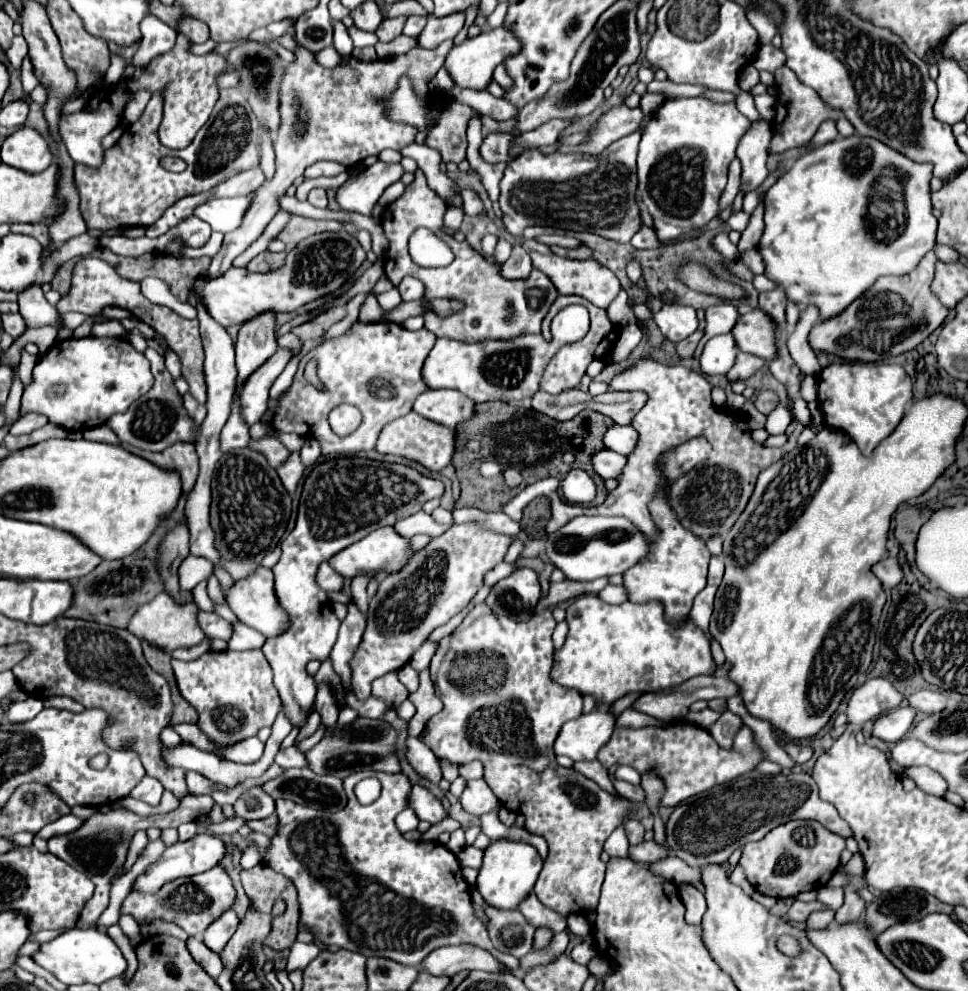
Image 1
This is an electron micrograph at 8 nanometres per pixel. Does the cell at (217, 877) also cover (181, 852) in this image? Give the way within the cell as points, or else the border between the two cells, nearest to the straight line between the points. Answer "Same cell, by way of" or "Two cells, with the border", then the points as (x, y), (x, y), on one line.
Two cells, with the border (147, 895), (159, 893), (160, 889), (165, 884), (168, 884), (168, 881), (193, 877), (198, 873), (208, 871), (208, 869), (221, 862)

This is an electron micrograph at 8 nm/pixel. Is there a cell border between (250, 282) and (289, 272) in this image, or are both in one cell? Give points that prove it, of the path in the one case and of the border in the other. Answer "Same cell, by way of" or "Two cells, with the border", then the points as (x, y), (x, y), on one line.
Same cell, by way of (270, 283)

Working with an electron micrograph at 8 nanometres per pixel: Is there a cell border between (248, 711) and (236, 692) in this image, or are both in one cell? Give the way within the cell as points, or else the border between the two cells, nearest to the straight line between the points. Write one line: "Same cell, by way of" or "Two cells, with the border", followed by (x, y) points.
Same cell, by way of (247, 699)

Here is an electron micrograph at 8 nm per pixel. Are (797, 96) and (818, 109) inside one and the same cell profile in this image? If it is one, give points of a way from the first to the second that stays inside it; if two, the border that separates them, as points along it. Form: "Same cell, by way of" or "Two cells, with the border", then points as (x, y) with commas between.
Same cell, by way of (809, 98)

